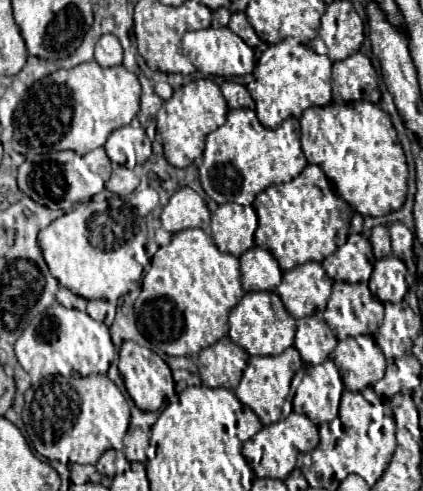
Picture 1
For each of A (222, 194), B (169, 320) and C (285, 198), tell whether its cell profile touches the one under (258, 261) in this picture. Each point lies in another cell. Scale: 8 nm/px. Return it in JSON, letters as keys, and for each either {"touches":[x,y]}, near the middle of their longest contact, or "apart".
{"A":"apart","B":{"touches":[240,275]},"C":{"touches":[271,254]}}

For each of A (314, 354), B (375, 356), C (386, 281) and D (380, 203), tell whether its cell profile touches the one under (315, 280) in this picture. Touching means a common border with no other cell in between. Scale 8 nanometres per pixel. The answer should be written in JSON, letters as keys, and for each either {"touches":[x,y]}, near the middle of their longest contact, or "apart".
{"A":{"touches":[309,315]},"B":"apart","C":"apart","D":"apart"}

